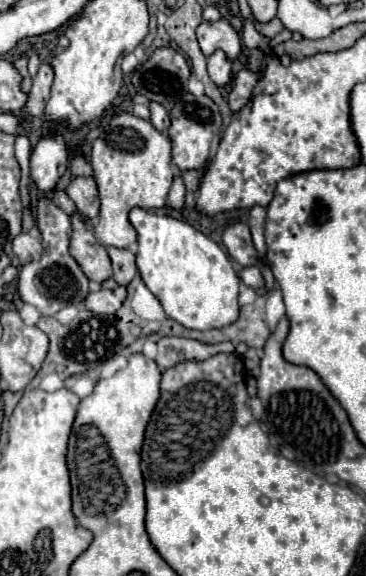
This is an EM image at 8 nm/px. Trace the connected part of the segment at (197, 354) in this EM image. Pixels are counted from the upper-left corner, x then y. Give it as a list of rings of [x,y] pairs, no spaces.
[[[162,337],[158,341],[158,355],[156,363],[164,371],[168,367],[174,367],[182,361],[204,361],[220,351],[220,345],[206,345],[194,339],[182,339],[182,337]]]

